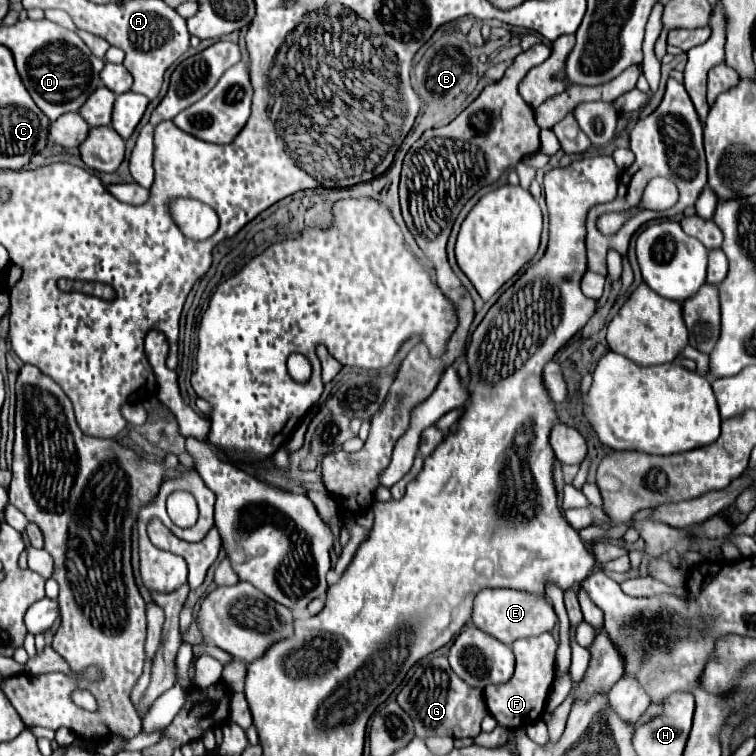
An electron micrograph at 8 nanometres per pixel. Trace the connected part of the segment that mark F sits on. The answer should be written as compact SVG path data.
M544 633L540 637L526 637L514 641L512 649L516 655L516 671L508 683L502 685L488 685L484 689L484 699L488 711L494 715L498 725L516 729L522 725L530 725L540 719L540 713L544 711L544 703L550 691L550 685L554 681L554 655L556 655L556 641L550 633Z

